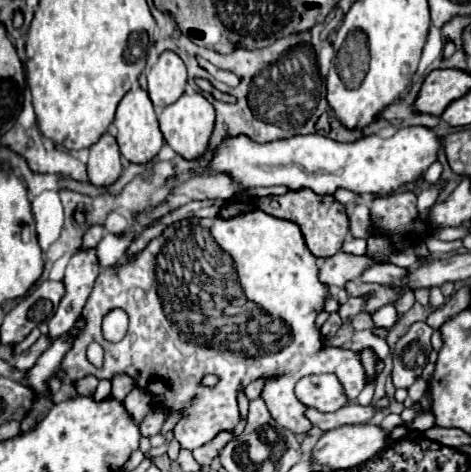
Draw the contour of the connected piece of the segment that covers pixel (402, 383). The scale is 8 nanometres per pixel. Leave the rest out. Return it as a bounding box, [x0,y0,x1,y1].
[392,322,434,388]

